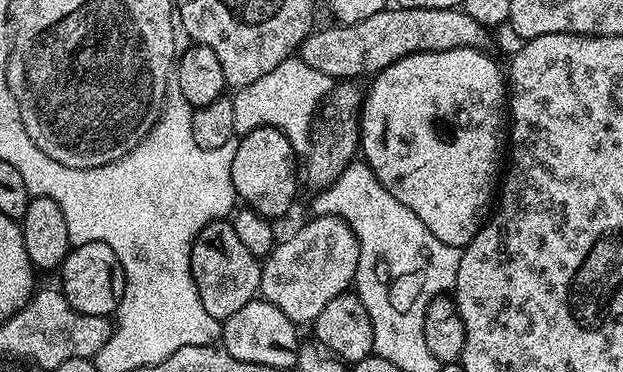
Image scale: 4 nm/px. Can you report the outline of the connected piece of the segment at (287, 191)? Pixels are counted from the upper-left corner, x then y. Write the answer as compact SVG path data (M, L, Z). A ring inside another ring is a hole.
M258 127L242 136L234 144L233 189L236 196L258 215L278 221L291 207L295 199L295 158L294 145L285 137L280 127Z

